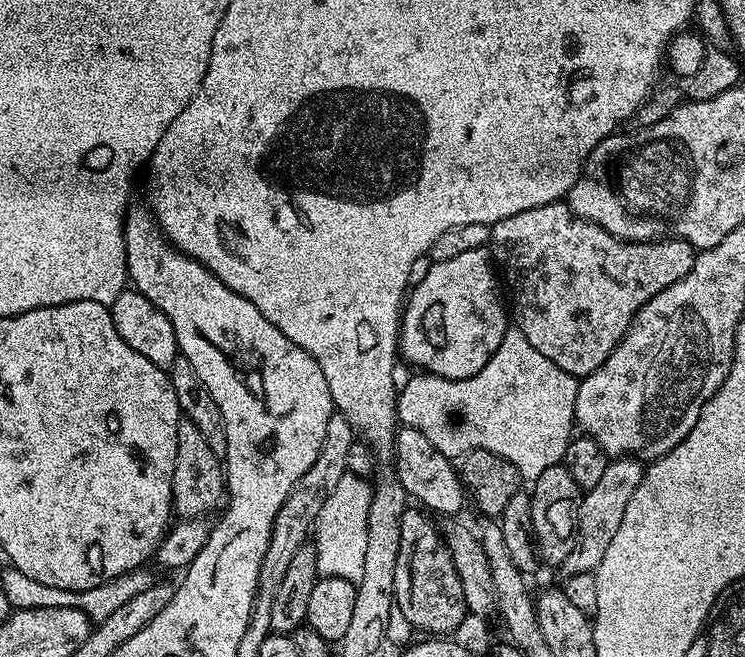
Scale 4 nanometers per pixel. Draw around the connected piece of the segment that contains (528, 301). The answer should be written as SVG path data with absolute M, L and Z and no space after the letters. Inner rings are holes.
M564 202L534 206L534 210L522 210L522 214L502 218L502 222L491 225L490 251L507 291L508 288L512 291L510 312L515 327L526 334L526 342L530 342L538 354L546 354L554 366L562 366L566 374L577 378L598 370L598 366L610 358L638 310L642 310L654 294L666 290L666 286L674 286L678 278L686 278L697 253L691 244L675 238L649 240L646 244L619 240L602 226L575 216Z

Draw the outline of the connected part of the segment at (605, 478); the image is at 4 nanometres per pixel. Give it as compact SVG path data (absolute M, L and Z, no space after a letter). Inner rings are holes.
M631 456L609 459L598 486L587 489L581 495L576 545L562 565L565 577L583 572L595 573L606 554L606 546L610 546L610 538L614 538L618 525L622 522L622 514L626 514L626 506L634 495L634 490L638 490L638 482L642 482L644 470L645 465Z

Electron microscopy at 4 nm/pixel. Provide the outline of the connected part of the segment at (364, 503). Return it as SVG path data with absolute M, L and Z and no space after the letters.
M346 474L334 486L332 496L326 498L326 506L318 510L314 529L316 570L320 576L337 576L353 582L362 578L362 562L366 562L366 538L368 537L368 511L372 493L365 479Z

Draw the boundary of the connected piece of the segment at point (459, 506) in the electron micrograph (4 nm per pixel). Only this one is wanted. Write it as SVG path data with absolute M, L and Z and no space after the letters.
M401 427L396 433L395 460L395 479L399 480L401 486L408 491L409 497L417 505L423 506L429 513L441 512L442 515L448 516L444 518L455 517L452 516L455 512L463 510L466 488L462 483L457 465L449 456L442 454L442 450L435 448L430 438L426 438L426 434L413 428Z

